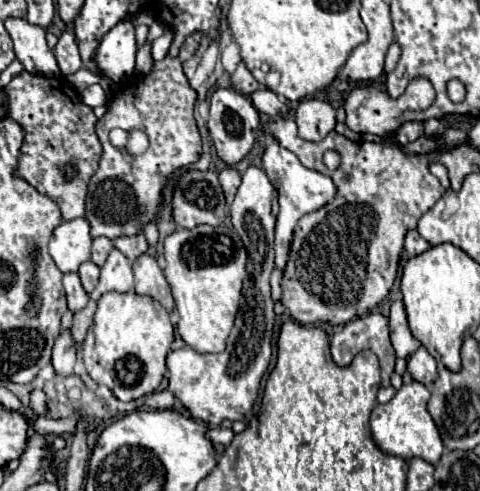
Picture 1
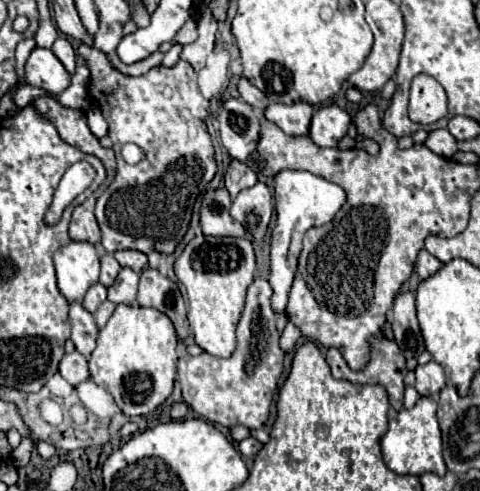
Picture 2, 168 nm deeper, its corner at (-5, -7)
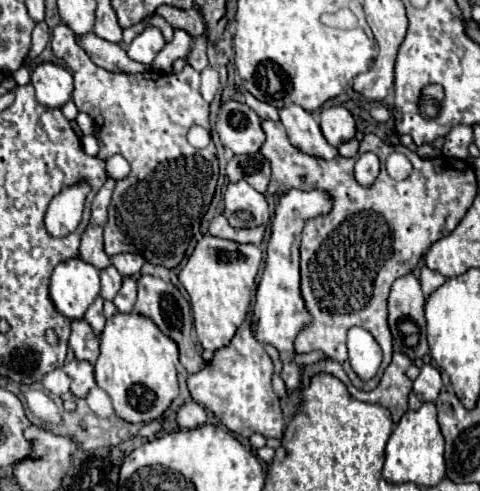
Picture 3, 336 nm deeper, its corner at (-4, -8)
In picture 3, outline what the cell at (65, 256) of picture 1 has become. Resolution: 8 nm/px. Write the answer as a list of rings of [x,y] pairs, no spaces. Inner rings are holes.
[[[82,258],[66,260],[54,268],[54,272],[50,276],[48,290],[50,290],[50,300],[52,300],[54,308],[62,316],[66,316],[68,320],[80,320],[80,318],[84,318],[86,308],[100,294],[100,276],[98,276],[98,270],[92,264],[86,264]]]

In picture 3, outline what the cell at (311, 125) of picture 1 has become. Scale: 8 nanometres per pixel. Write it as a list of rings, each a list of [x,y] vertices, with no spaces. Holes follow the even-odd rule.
[[[332,106],[332,108],[322,110],[320,128],[322,128],[324,138],[332,146],[340,146],[340,144],[352,140],[356,134],[354,116],[344,106]]]

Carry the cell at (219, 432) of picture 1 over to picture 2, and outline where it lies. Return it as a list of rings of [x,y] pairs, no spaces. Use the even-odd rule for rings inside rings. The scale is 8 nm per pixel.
[[[247,437],[247,439],[243,439],[243,441],[239,443],[239,451],[241,451],[245,457],[253,457],[255,451],[259,451],[259,447],[261,447],[261,443],[255,441],[253,437]]]

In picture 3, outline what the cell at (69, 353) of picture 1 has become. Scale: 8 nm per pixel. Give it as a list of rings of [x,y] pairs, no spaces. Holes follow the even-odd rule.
[[[72,360],[64,366],[66,374],[70,376],[70,392],[78,398],[86,398],[86,394],[96,386],[94,380],[94,366],[90,362]]]

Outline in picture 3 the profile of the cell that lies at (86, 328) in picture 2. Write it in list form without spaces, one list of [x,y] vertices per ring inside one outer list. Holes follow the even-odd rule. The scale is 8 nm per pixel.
[[[86,320],[72,322],[70,350],[74,352],[76,360],[86,360],[90,364],[96,362],[96,358],[100,354],[100,342],[98,342],[98,336],[94,336],[90,324],[86,324]]]

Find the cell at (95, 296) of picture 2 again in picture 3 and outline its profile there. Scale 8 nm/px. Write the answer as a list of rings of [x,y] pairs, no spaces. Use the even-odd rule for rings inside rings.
[[[98,298],[98,300],[94,300],[94,304],[86,310],[86,322],[92,326],[92,330],[94,330],[94,334],[96,336],[100,336],[100,332],[102,332],[102,328],[104,328],[104,322],[106,322],[106,318],[104,318],[104,314],[102,314],[102,298]]]

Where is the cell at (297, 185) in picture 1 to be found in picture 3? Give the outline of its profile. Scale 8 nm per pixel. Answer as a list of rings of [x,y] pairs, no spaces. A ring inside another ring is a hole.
[[[290,190],[284,196],[280,196],[280,202],[274,212],[274,222],[272,222],[272,238],[268,242],[268,258],[266,266],[258,284],[258,294],[256,294],[256,304],[252,318],[256,320],[254,334],[258,340],[264,340],[272,344],[280,352],[282,360],[282,380],[288,388],[288,392],[294,392],[302,384],[302,366],[294,362],[296,350],[294,350],[294,340],[298,332],[308,328],[312,324],[312,316],[304,304],[302,292],[300,292],[300,262],[296,256],[296,246],[298,246],[298,236],[302,234],[304,224],[320,214],[330,212],[330,196],[322,190]]]

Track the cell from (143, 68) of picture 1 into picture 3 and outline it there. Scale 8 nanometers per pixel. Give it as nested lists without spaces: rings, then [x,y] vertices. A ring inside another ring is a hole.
[[[90,32],[90,36],[78,36],[82,48],[86,50],[86,54],[94,60],[94,64],[110,70],[110,72],[144,72],[148,70],[148,66],[138,64],[134,60],[128,58],[128,54],[124,52],[122,46],[106,42],[102,38],[98,38],[94,32]]]

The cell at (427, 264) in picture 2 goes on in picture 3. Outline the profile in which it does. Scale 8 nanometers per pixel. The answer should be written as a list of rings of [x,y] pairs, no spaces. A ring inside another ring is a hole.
[[[422,268],[420,272],[420,284],[422,284],[422,290],[426,296],[430,296],[434,290],[438,290],[442,284],[446,282],[446,276],[442,276],[440,272],[434,272],[430,268]]]

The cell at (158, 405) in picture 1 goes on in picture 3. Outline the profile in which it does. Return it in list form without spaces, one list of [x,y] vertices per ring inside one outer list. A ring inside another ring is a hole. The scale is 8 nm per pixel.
[[[186,402],[178,410],[176,420],[178,420],[180,428],[196,428],[196,426],[202,426],[206,422],[206,410],[198,402]]]

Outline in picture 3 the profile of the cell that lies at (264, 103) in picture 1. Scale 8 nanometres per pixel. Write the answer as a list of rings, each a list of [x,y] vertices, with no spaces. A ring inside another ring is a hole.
[[[292,104],[280,110],[280,122],[284,124],[290,142],[310,154],[310,156],[318,156],[324,160],[332,160],[338,155],[338,150],[334,146],[330,146],[326,142],[326,138],[322,136],[320,124],[314,120],[314,116],[310,112],[306,112],[304,108]]]

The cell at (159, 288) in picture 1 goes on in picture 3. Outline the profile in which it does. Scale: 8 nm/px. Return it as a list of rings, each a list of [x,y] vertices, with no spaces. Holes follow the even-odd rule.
[[[142,276],[138,280],[138,300],[136,300],[134,312],[150,318],[168,338],[172,338],[178,344],[180,364],[186,368],[188,374],[196,374],[204,368],[206,362],[202,360],[194,344],[194,318],[192,318],[190,304],[186,302],[186,298],[180,294],[180,290],[172,282],[164,282],[154,276]]]

